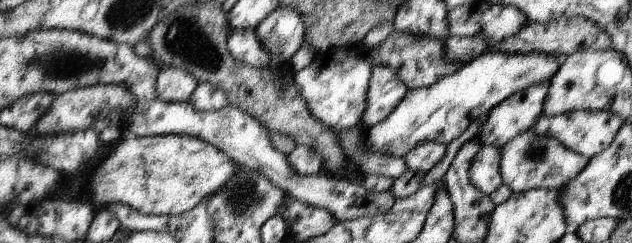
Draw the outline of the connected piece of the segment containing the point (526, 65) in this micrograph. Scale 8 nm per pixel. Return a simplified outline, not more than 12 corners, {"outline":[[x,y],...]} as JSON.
{"outline":[[486,51],[408,91],[365,130],[402,158],[448,145],[516,92],[550,81],[545,53]]}

